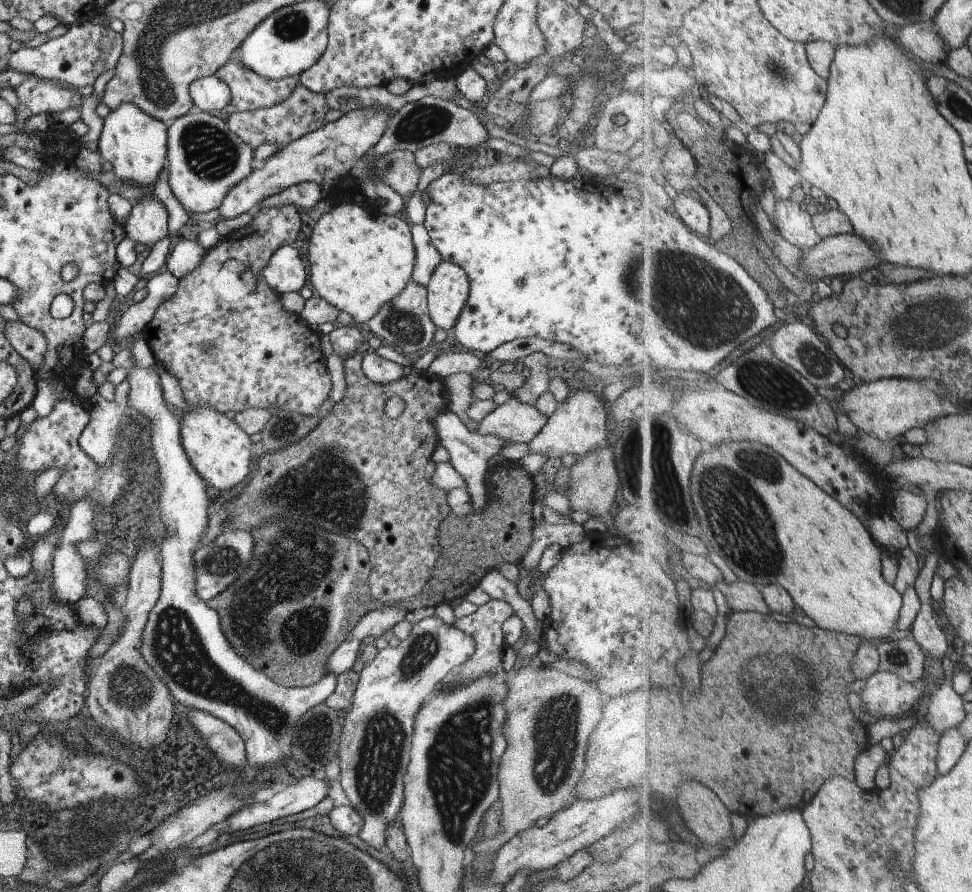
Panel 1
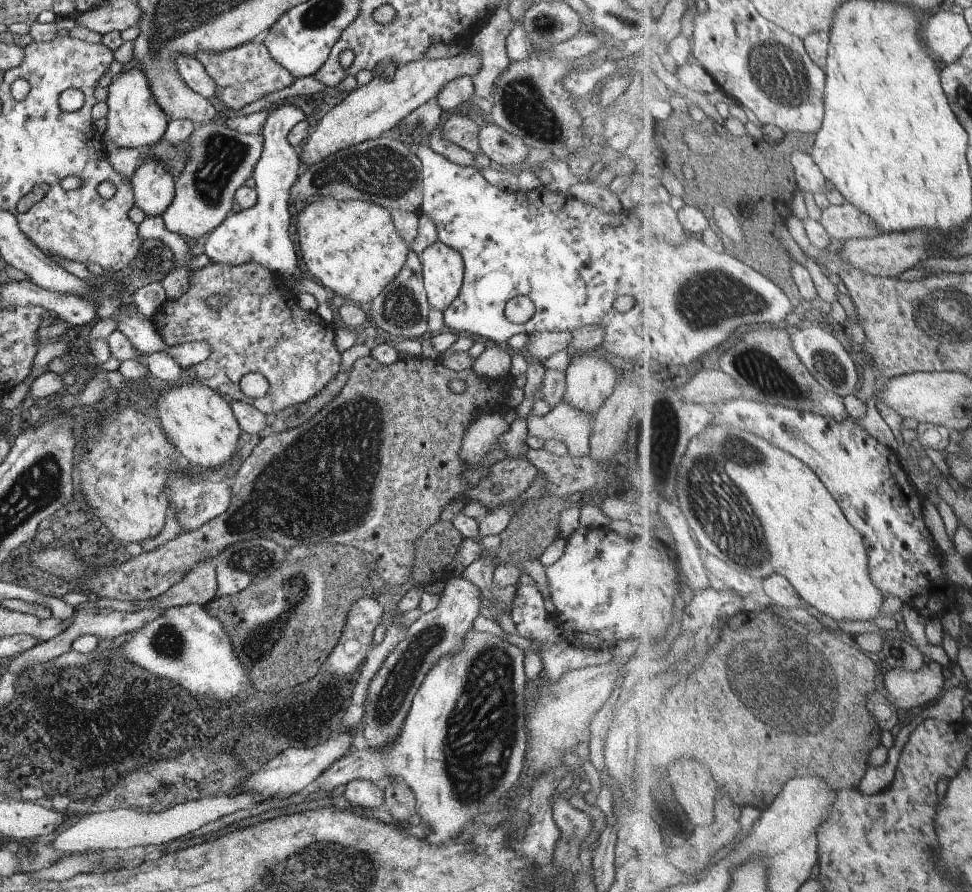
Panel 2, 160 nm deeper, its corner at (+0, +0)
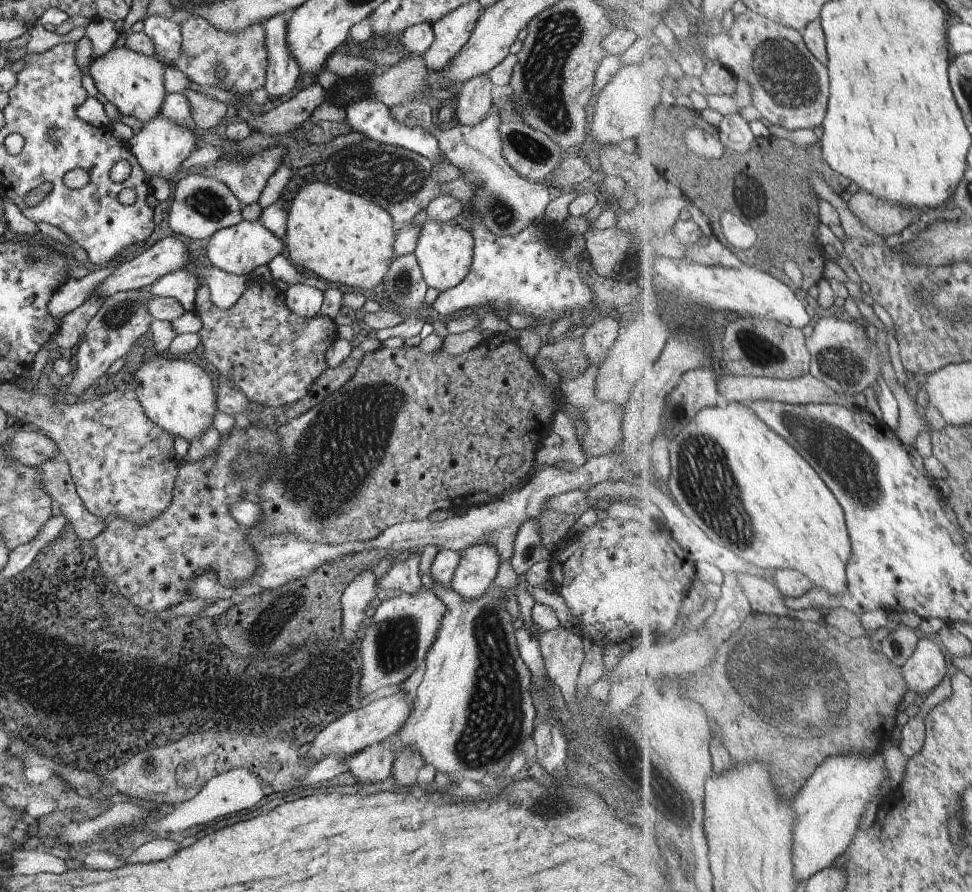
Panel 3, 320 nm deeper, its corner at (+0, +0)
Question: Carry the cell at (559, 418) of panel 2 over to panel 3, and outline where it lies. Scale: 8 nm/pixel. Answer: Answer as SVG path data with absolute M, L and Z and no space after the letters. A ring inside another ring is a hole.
M586 368L583 374L579 375L575 379L566 379L561 381L559 385L559 391L564 398L564 403L569 406L575 406L579 412L581 412L581 420L585 423L586 429L581 435L579 440L579 446L583 452L587 452L591 457L603 456L603 454L613 454L619 444L621 444L621 422L625 409L613 402L601 401L592 391L591 383L594 379L596 368Z

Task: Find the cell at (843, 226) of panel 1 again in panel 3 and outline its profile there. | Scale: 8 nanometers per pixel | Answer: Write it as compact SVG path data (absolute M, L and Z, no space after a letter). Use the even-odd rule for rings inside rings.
M857 191L848 201L849 212L867 224L869 230L883 236L894 236L916 223L921 210L909 210L903 206L891 206L889 202L879 200L874 194Z

